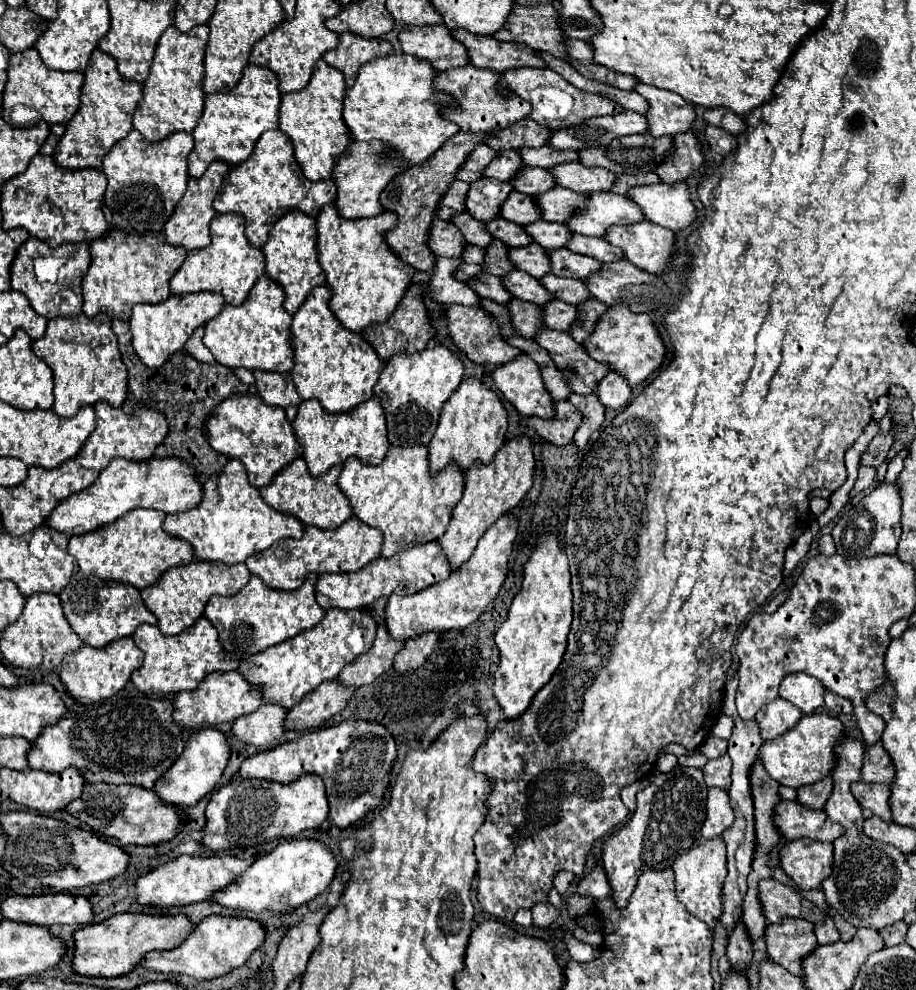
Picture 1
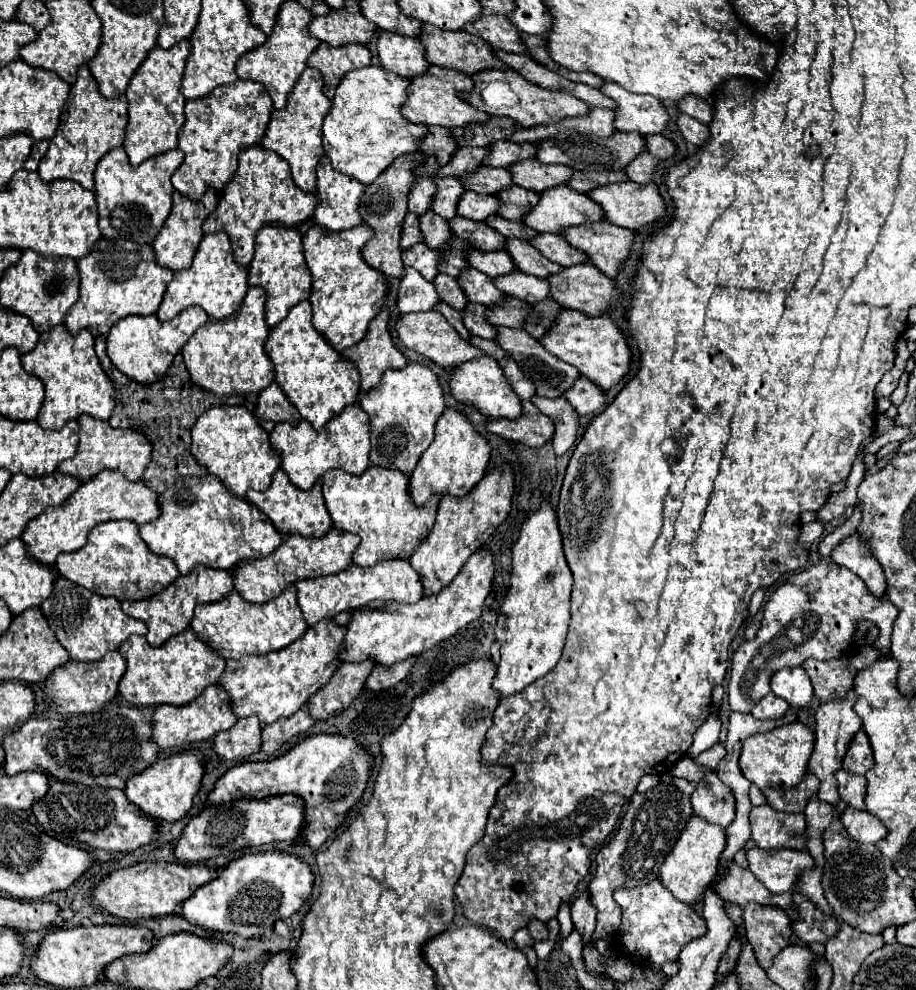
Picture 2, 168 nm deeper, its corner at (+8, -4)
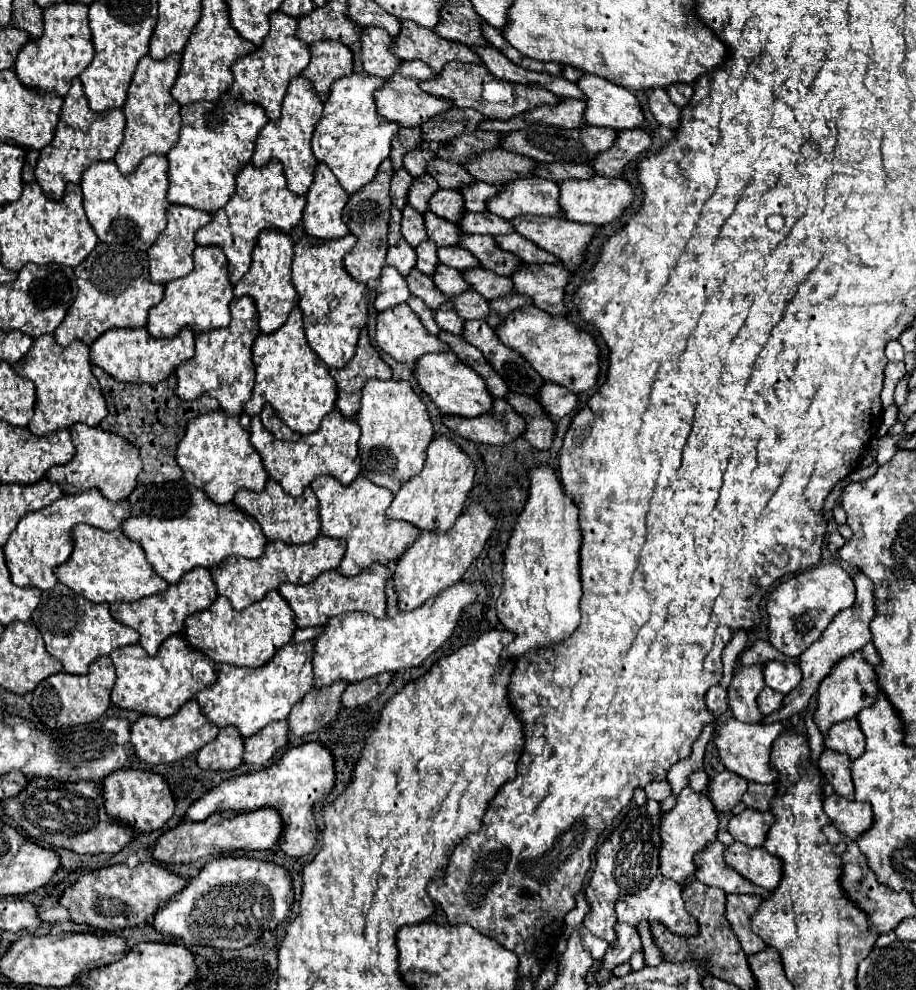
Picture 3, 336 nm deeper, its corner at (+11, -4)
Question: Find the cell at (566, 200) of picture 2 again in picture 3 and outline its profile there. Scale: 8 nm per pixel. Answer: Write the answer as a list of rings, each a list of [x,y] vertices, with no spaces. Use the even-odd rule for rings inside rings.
[[[533,176],[527,180],[513,180],[499,188],[499,198],[493,198],[489,212],[501,218],[515,218],[521,214],[559,216],[559,184]]]

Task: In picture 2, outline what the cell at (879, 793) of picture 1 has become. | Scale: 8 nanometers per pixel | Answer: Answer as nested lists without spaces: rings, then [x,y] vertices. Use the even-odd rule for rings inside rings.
[[[838,770],[836,774],[838,780],[838,794],[840,798],[858,810],[866,810],[864,806],[864,796],[866,796],[866,778],[858,774],[848,774],[848,770]]]

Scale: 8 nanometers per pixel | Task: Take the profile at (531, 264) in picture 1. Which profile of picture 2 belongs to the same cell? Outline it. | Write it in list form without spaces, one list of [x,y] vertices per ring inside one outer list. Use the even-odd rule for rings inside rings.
[[[470,250],[468,252],[468,266],[476,268],[478,272],[484,272],[490,278],[502,276],[502,274],[510,274],[512,270],[516,270],[510,254],[506,254],[504,250],[496,250],[496,252],[482,252],[482,250]]]

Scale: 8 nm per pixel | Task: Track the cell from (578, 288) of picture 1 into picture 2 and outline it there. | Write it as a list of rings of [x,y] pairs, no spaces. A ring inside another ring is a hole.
[[[514,270],[506,276],[494,278],[494,286],[500,288],[500,292],[504,292],[506,296],[514,296],[514,298],[530,302],[530,304],[540,302],[540,300],[548,298],[548,294],[550,294],[548,282],[544,278],[528,276],[518,270]]]

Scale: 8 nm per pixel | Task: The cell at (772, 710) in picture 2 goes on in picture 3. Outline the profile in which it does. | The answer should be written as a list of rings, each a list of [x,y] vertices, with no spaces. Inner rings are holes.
[[[765,686],[765,688],[761,690],[759,698],[757,698],[757,702],[759,702],[759,710],[761,710],[765,716],[769,716],[771,712],[779,710],[781,700],[783,700],[783,696],[781,696],[781,694],[777,694],[775,690],[771,690],[769,686]]]

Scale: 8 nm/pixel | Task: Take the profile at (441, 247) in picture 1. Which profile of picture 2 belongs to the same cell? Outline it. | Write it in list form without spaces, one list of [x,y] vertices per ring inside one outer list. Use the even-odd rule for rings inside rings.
[[[408,212],[404,218],[404,226],[402,226],[402,238],[400,238],[400,248],[406,250],[414,244],[422,242],[422,232],[418,228],[418,216]]]

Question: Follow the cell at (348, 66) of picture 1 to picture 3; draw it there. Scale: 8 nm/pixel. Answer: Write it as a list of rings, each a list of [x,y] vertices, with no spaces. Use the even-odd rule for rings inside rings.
[[[319,40],[311,44],[311,62],[301,72],[307,80],[313,82],[315,92],[321,102],[327,100],[331,84],[353,72],[353,52],[337,40]]]

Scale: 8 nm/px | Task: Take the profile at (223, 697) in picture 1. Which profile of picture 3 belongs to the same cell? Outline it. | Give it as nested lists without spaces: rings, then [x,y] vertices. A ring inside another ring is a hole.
[[[195,700],[185,702],[181,710],[169,718],[157,718],[151,714],[141,714],[139,720],[131,726],[131,744],[135,746],[137,756],[147,764],[159,764],[159,762],[175,762],[181,760],[197,750],[201,750],[205,744],[215,740],[219,734],[217,724],[209,722]]]

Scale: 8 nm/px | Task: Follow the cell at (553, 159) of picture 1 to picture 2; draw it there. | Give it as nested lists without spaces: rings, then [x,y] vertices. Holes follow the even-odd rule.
[[[492,142],[492,146],[488,146],[488,158],[484,160],[486,166],[502,166],[508,168],[510,164],[524,160],[524,158],[532,158],[536,156],[536,146],[534,144],[516,144],[516,142]]]

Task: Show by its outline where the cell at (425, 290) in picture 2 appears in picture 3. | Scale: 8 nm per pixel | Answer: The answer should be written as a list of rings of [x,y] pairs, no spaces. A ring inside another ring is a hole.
[[[385,266],[379,286],[377,286],[377,298],[375,298],[375,308],[379,312],[389,310],[393,306],[399,306],[401,302],[407,302],[409,298],[409,288],[405,276],[393,266]]]

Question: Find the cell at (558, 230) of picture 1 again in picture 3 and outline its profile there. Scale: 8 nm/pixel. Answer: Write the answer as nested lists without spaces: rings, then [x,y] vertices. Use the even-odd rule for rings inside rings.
[[[467,212],[463,216],[463,220],[459,220],[459,224],[463,226],[463,232],[469,232],[469,234],[499,236],[499,234],[511,234],[513,232],[513,226],[509,226],[509,220],[499,218],[497,214],[491,214],[491,212],[485,212],[485,214]]]

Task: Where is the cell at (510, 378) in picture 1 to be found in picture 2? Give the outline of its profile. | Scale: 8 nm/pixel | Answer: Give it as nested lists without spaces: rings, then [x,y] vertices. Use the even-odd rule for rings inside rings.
[[[476,358],[456,366],[450,374],[450,394],[464,406],[476,408],[486,418],[518,418],[522,408],[520,400],[512,392],[510,384],[506,382],[500,366],[492,358]]]

